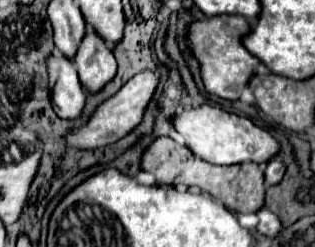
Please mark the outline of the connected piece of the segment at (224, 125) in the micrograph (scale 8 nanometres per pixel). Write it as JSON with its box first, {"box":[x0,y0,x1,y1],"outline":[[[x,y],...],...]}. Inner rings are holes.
{"box":[171,105,279,165],"outline":[[[213,105],[183,109],[183,113],[171,117],[171,125],[197,157],[215,165],[233,165],[245,161],[263,165],[279,151],[279,143],[265,129],[253,125],[251,119],[239,117],[235,113],[227,113]]]}

